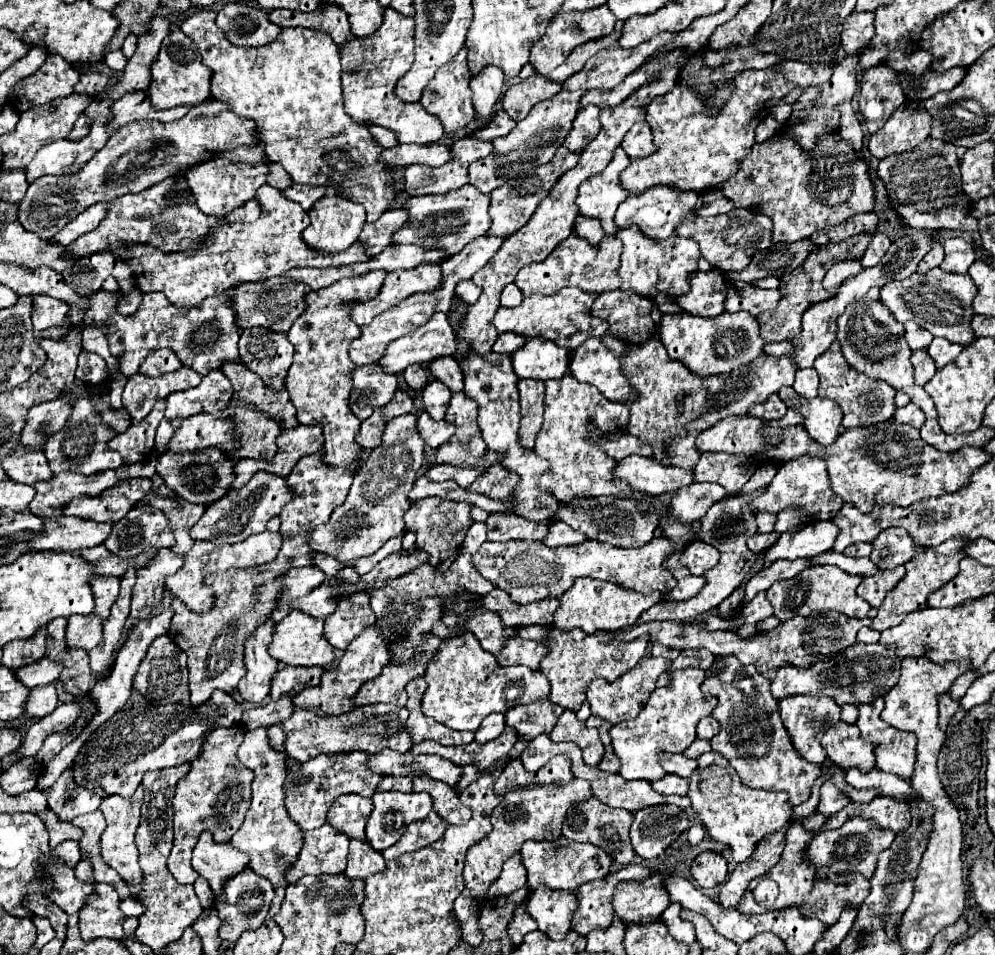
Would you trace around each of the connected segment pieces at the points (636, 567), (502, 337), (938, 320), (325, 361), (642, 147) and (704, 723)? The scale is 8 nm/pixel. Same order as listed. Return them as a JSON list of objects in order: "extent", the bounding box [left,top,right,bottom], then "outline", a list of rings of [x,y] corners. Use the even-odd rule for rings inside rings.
[{"extent":[473,537,683,603],"outline":[[[653,537],[643,547],[613,547],[601,541],[583,541],[581,545],[547,549],[541,541],[485,541],[479,551],[473,555],[473,565],[479,569],[483,577],[493,581],[497,587],[505,589],[513,601],[529,603],[547,597],[559,597],[573,585],[577,577],[593,577],[601,581],[621,583],[629,589],[637,589],[641,593],[661,591],[667,593],[675,585],[675,577],[669,569],[663,567],[663,561],[673,553],[683,549],[683,541],[673,541],[669,537]]]},{"extent":[493,333,525,355],"outline":[[[499,333],[495,345],[493,345],[493,351],[497,353],[507,353],[511,355],[515,349],[519,349],[521,345],[525,343],[523,337],[517,337],[517,333]]]},{"extent":[879,267,977,345],"outline":[[[935,267],[925,273],[925,277],[921,273],[913,273],[907,279],[889,281],[889,285],[881,287],[879,301],[893,313],[899,323],[915,319],[923,329],[929,329],[935,337],[945,337],[947,341],[969,345],[975,339],[971,331],[973,293],[977,293],[977,289],[969,275],[953,275]]]},{"extent":[285,270,385,467],"outline":[[[373,270],[357,275],[357,277],[347,277],[341,279],[337,283],[333,283],[331,287],[319,289],[319,291],[311,291],[307,295],[307,309],[305,313],[293,323],[293,327],[289,329],[287,337],[289,341],[295,345],[295,359],[287,371],[285,377],[285,387],[289,391],[289,397],[297,409],[297,419],[303,425],[323,425],[323,437],[325,437],[325,463],[329,465],[337,465],[337,467],[347,467],[351,465],[359,455],[361,455],[361,447],[355,443],[355,435],[359,431],[361,421],[351,413],[349,409],[349,391],[351,391],[351,369],[355,367],[349,359],[349,343],[353,341],[353,337],[361,335],[361,329],[351,321],[349,317],[349,309],[341,307],[347,301],[369,301],[377,295],[377,289],[381,287],[381,281],[385,277],[385,271]]]},{"extent":[621,123,653,159],"outline":[[[637,123],[633,125],[623,141],[621,141],[621,149],[629,155],[629,159],[637,159],[637,157],[647,157],[649,153],[653,153],[653,137],[651,137],[651,129],[649,123]]]},{"extent":[697,715,719,739],"outline":[[[711,715],[703,717],[703,719],[697,723],[697,737],[699,737],[699,739],[705,739],[705,737],[713,739],[717,733],[719,733],[719,723],[717,723]]]}]

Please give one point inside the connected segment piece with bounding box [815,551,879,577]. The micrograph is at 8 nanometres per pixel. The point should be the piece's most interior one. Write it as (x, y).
(864, 566)

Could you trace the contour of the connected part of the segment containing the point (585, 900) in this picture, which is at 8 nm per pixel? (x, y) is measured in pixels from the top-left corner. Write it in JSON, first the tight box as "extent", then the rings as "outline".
{"extent":[571,865,651,935],"outline":[[[627,865],[625,869],[619,869],[617,873],[609,873],[607,879],[601,881],[591,881],[581,885],[575,895],[577,895],[577,911],[573,913],[571,929],[581,935],[589,933],[589,929],[603,929],[609,925],[613,919],[613,907],[611,907],[611,897],[613,897],[613,887],[619,881],[629,881],[629,879],[641,879],[643,875],[649,875],[651,869],[641,867],[641,865]]]}

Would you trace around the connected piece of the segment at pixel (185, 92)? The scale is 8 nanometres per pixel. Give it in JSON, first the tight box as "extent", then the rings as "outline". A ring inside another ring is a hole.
{"extent":[147,29,209,109],"outline":[[[179,29],[171,31],[161,45],[157,59],[151,65],[151,85],[147,89],[153,109],[173,109],[173,107],[193,107],[209,97],[209,69],[201,63],[197,45],[189,41]]]}

